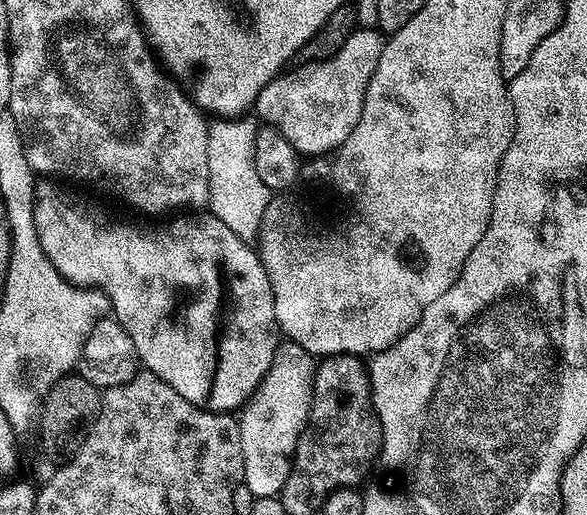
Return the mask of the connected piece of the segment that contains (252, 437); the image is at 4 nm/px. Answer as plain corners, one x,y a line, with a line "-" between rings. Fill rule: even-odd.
283,341
272,356
272,364
254,397
241,407
238,427
244,448
244,485
252,488
255,498
278,496
288,480
294,449
302,429
310,421
315,365
315,355
300,348
300,344

